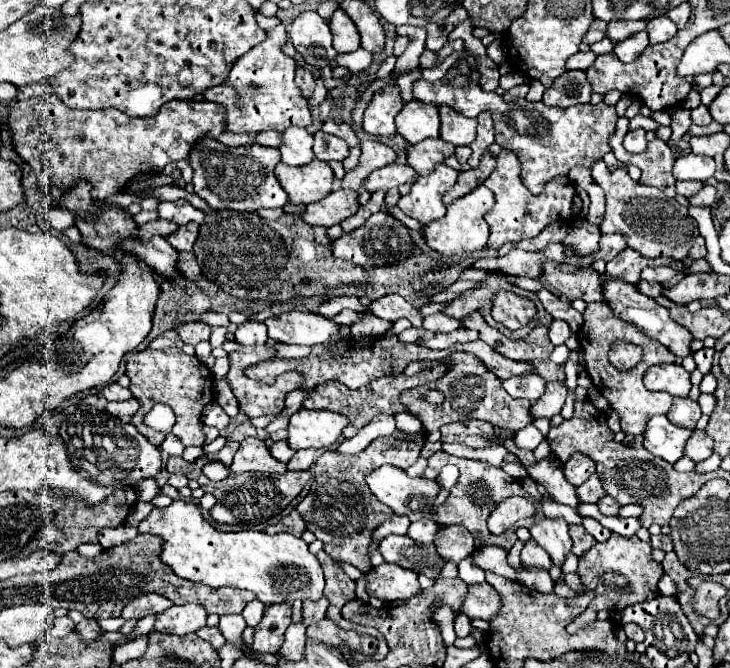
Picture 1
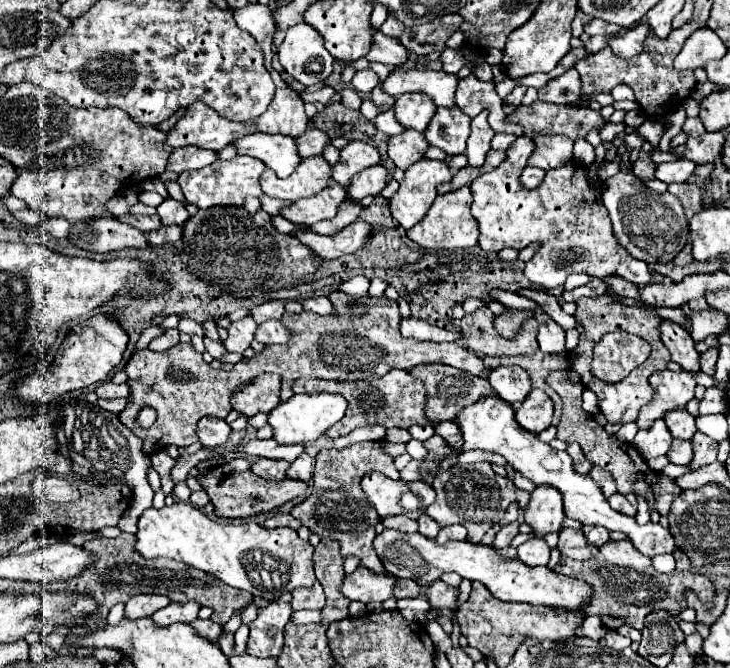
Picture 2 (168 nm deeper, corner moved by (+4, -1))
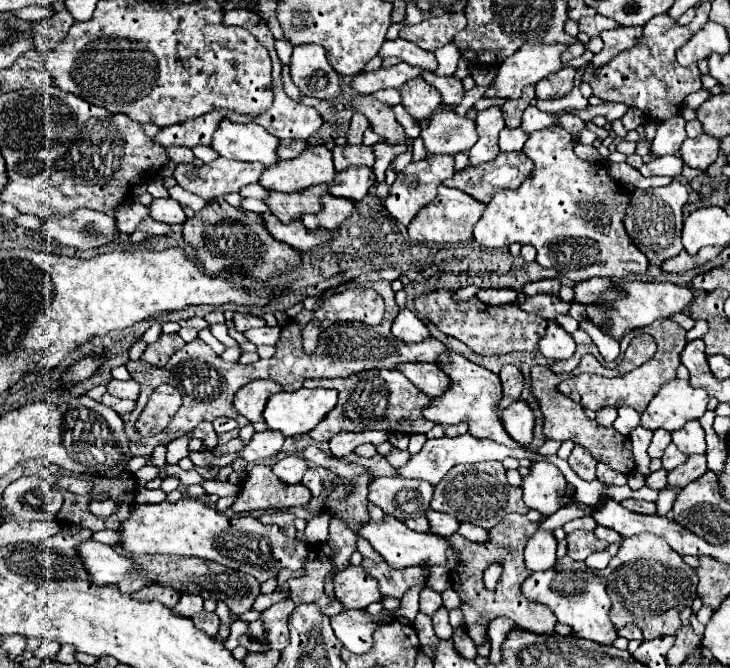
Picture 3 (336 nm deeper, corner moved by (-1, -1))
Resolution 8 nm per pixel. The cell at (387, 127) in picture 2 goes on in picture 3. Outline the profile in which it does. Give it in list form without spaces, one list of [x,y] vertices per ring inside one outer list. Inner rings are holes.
[[[396,105],[396,107],[394,107],[394,113],[396,113],[398,123],[404,127],[404,133],[406,133],[410,139],[416,139],[416,137],[420,135],[420,123],[418,123],[412,115],[408,115],[408,113],[402,109],[402,105]]]

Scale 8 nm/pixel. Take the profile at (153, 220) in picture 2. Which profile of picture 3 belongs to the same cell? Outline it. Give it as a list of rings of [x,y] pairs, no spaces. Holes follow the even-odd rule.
[[[124,201],[120,207],[116,207],[114,211],[114,221],[116,221],[116,231],[130,235],[136,225],[140,225],[140,221],[144,221],[148,217],[148,207],[140,205],[140,203],[130,203]]]

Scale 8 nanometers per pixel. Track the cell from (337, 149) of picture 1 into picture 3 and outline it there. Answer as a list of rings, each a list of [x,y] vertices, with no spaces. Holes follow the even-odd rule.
[[[284,139],[284,141],[280,141],[276,153],[278,153],[278,159],[280,159],[280,161],[286,161],[286,159],[294,159],[294,157],[298,157],[298,155],[302,153],[304,147],[308,147],[306,141],[300,141],[300,139],[292,139],[292,141],[288,141],[288,139]]]

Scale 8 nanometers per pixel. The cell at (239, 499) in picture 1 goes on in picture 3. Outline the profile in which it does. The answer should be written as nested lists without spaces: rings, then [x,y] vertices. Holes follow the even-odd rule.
[[[256,465],[248,471],[248,479],[242,483],[240,495],[232,505],[234,513],[246,513],[256,509],[288,509],[308,505],[310,489],[302,483],[288,485],[280,481],[270,467]]]

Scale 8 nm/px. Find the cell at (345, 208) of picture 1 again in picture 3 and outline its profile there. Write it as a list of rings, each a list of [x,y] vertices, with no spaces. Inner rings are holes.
[[[312,185],[296,193],[270,191],[264,203],[274,217],[288,223],[292,217],[300,217],[300,213],[316,213],[320,209],[320,195],[326,193],[326,189],[328,185]]]

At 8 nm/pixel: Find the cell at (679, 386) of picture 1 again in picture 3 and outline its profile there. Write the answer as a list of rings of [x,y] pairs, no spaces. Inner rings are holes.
[[[674,379],[664,385],[642,413],[642,427],[676,431],[690,419],[700,419],[708,407],[708,393],[692,389],[688,381]]]

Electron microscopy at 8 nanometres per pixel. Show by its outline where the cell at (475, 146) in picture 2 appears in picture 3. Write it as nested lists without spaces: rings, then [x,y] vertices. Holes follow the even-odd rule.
[[[488,107],[478,113],[476,117],[476,129],[478,129],[478,141],[468,151],[470,165],[480,165],[486,161],[492,161],[500,149],[498,149],[498,133],[504,129],[502,109],[500,107]]]

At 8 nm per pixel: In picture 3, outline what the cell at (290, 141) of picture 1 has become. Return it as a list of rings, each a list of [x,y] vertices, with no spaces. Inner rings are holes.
[[[224,121],[212,135],[210,147],[220,157],[238,161],[260,161],[262,165],[270,167],[278,161],[276,143],[280,141],[260,125],[238,125],[232,121]]]

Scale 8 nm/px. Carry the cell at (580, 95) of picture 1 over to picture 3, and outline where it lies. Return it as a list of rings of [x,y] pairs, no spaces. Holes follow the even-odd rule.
[[[562,67],[560,71],[546,75],[544,79],[540,79],[534,85],[536,97],[538,99],[556,99],[556,97],[570,93],[574,87],[574,75],[576,75],[576,69],[572,69],[572,67]]]

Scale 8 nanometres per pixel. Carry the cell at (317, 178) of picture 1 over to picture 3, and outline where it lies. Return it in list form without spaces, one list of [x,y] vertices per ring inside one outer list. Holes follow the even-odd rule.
[[[310,145],[296,159],[266,167],[258,183],[264,189],[294,193],[296,189],[330,183],[334,175],[336,169],[332,163],[332,153],[324,145]]]

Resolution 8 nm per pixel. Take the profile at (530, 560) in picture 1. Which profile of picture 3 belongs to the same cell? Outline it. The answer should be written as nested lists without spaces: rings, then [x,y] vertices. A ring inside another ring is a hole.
[[[538,529],[526,543],[524,561],[530,571],[546,571],[556,563],[556,539],[552,531]]]

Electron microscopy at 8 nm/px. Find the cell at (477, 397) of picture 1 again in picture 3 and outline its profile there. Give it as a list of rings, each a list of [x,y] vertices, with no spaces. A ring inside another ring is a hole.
[[[402,363],[396,369],[402,371],[430,399],[440,397],[438,393],[444,393],[444,389],[448,387],[448,379],[444,377],[444,371],[436,369],[436,365],[432,363]]]

